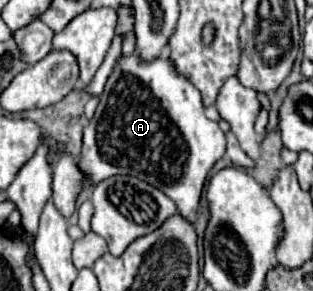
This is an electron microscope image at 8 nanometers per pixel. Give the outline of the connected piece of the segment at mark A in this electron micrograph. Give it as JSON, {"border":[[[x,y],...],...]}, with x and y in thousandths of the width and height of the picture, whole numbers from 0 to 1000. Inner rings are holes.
{"border":[[[422,186],[409,199],[390,192],[358,241],[358,261],[345,268],[307,392],[268,440],[268,502],[249,564],[294,632],[313,632],[319,619],[371,598],[447,612],[550,680],[569,708],[569,735],[607,756],[613,735],[639,729],[639,674],[658,605],[677,570],[716,536],[716,522],[722,467],[690,419],[658,405],[639,316],[626,316],[626,302],[601,275],[562,254],[537,199],[454,213],[435,186]]]}

